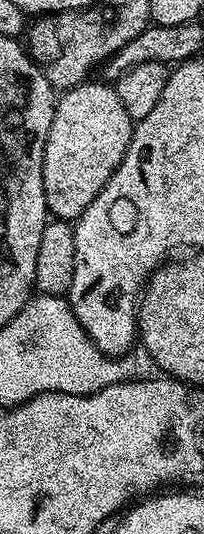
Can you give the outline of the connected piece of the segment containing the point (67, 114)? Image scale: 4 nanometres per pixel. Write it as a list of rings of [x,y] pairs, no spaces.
[[[86,82],[60,93],[55,106],[55,118],[51,118],[51,130],[47,134],[47,146],[43,150],[43,194],[49,207],[49,212],[58,220],[76,222],[95,202],[99,190],[115,174],[123,154],[133,137],[135,122],[123,110],[123,102],[119,102],[116,87],[108,83],[93,84]]]

